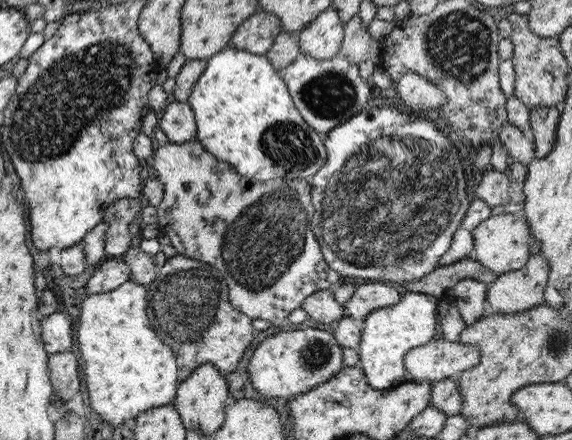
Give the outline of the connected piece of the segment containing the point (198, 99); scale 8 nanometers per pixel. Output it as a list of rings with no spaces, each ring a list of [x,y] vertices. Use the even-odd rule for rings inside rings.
[[[227,44],[206,60],[203,73],[191,87],[187,103],[194,115],[195,138],[216,160],[227,162],[240,176],[253,177],[260,182],[269,178],[303,178],[309,181],[325,161],[322,136],[299,115],[280,72],[274,70],[265,55],[241,51]]]

